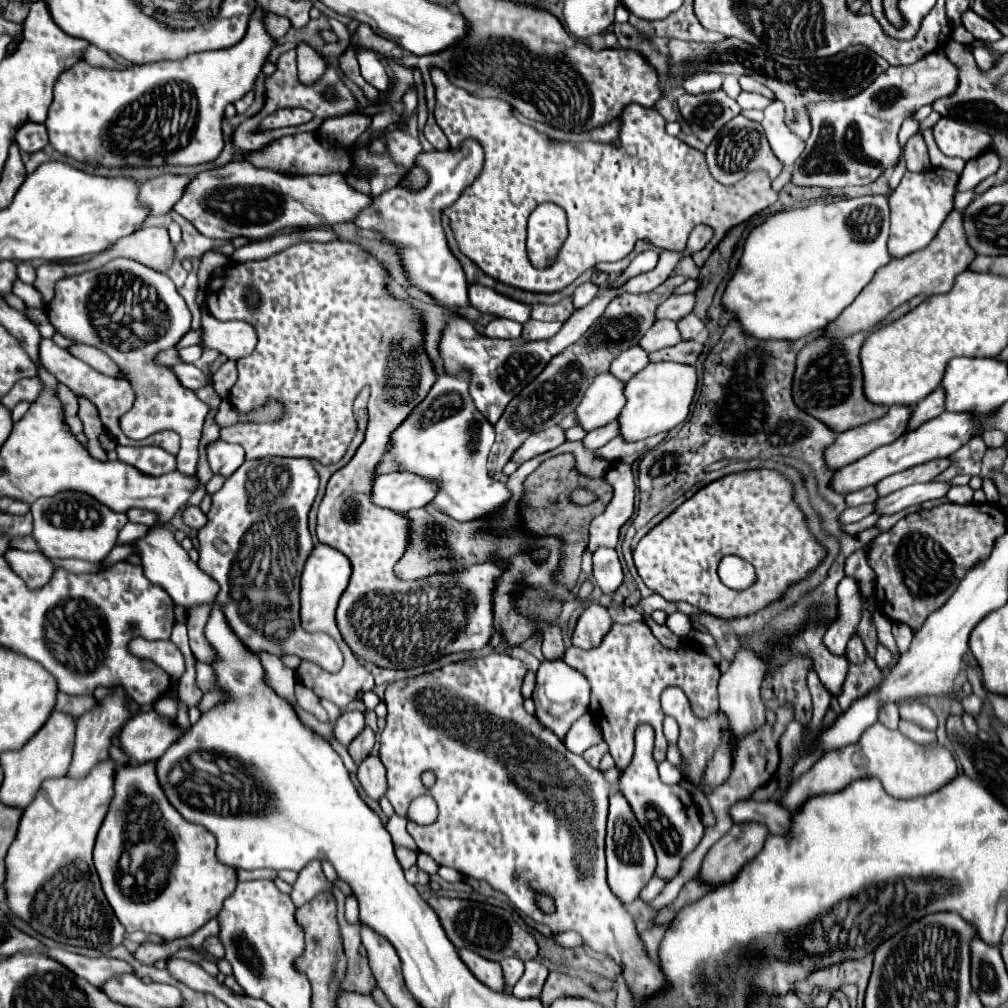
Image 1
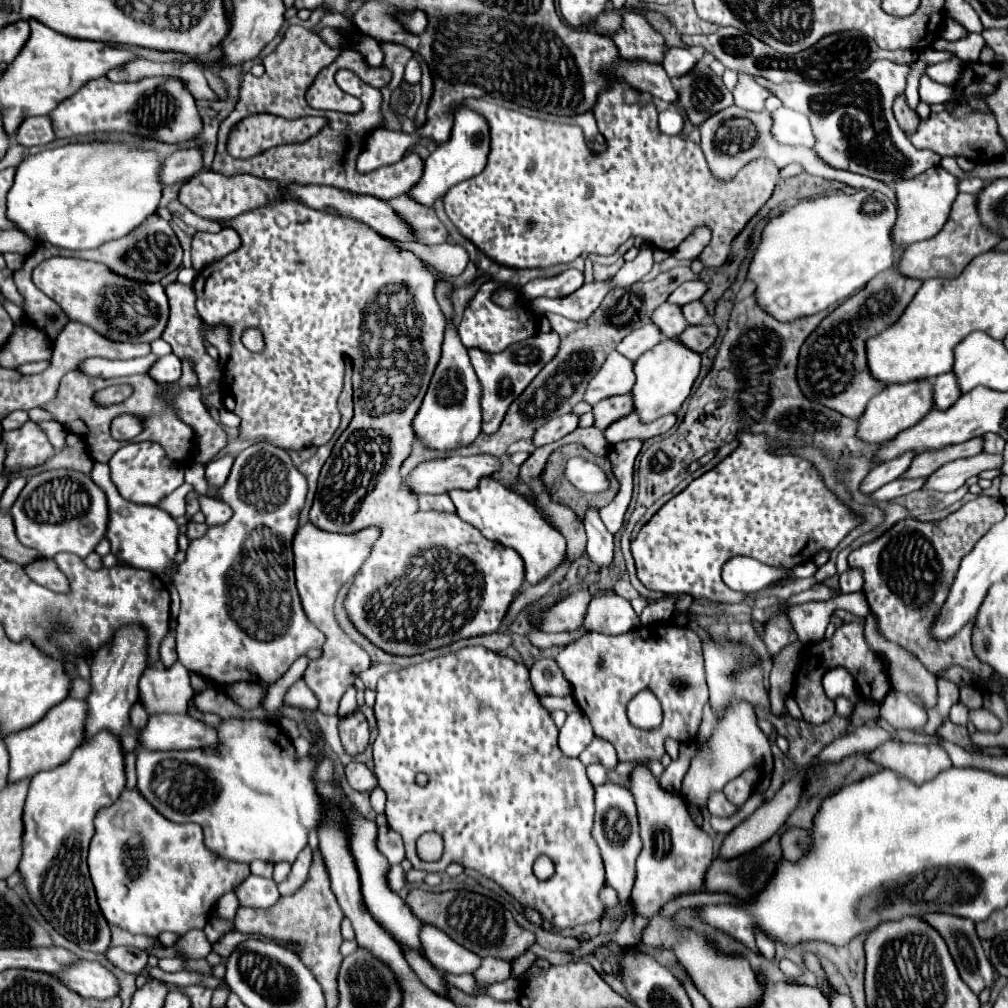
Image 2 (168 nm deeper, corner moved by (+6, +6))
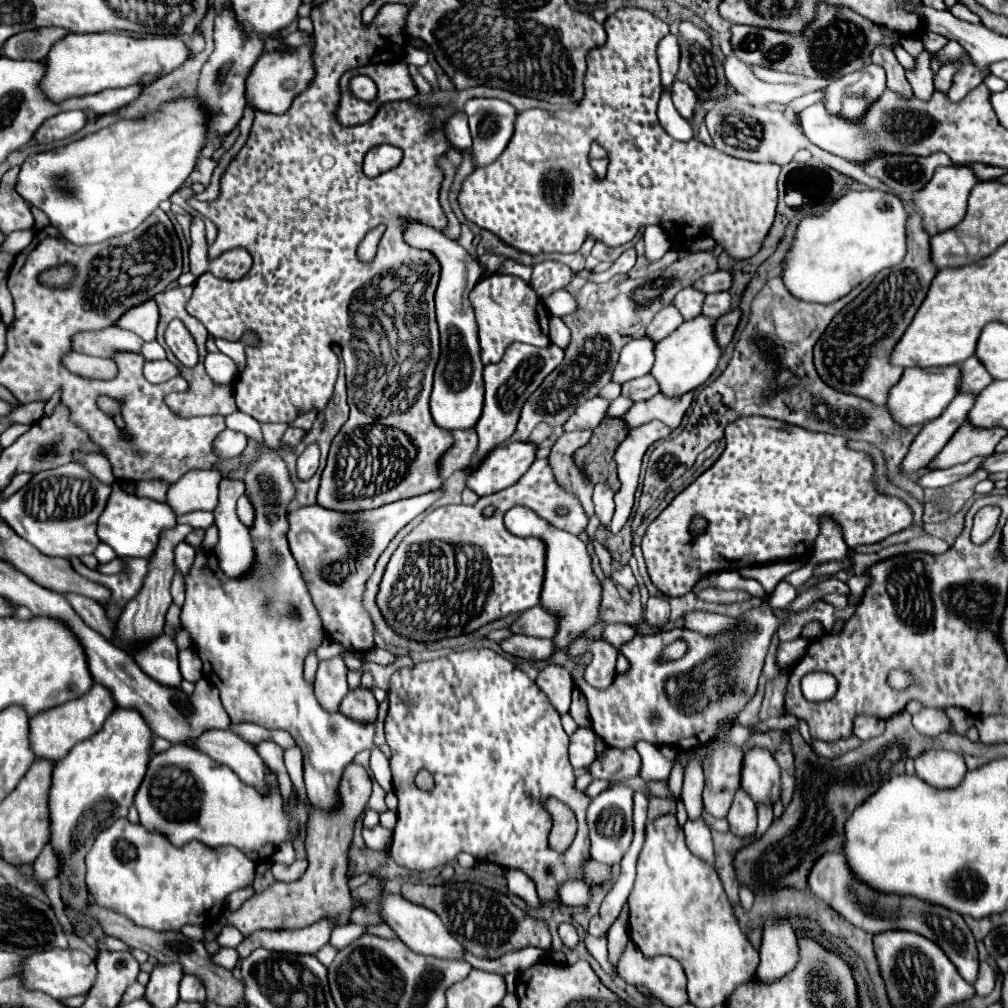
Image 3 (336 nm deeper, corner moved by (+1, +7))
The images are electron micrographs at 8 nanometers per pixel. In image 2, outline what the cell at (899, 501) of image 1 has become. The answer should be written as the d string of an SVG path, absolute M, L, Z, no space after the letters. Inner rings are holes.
M978 453L966 459L956 459L952 463L942 465L936 473L932 473L924 485L924 489L934 491L956 491L962 487L970 477L980 475L986 469L1002 469L1004 457L1002 455L990 455L990 453Z

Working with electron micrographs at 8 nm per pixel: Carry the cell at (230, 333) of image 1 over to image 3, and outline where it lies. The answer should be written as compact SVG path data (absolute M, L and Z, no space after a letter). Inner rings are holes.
M229 428L219 432L217 438L213 440L213 452L219 458L235 458L243 452L245 446L247 446L247 436Z

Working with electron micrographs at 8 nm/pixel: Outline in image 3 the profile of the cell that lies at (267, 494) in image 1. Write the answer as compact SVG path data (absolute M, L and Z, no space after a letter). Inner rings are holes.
M237 410L225 418L225 424L231 430L239 430L255 438L257 444L261 446L259 454L247 464L245 478L243 478L245 496L255 508L255 520L253 520L253 526L249 528L253 550L255 550L255 562L245 576L229 578L225 576L225 572L221 572L215 552L199 546L195 552L195 562L191 564L189 572L183 576L185 586L187 586L187 598L181 608L181 624L191 638L191 648L203 660L203 678L209 680L209 684L213 684L219 690L221 702L231 722L253 722L269 730L277 730L277 728L287 730L295 738L297 746L303 750L305 788L307 788L307 796L311 804L323 812L333 812L335 808L341 806L341 796L337 788L339 788L343 770L357 752L369 750L373 746L373 726L351 722L339 712L335 714L325 712L317 704L311 684L303 680L303 660L309 652L315 652L323 644L325 636L321 634L323 632L321 616L311 602L311 596L301 578L299 566L287 542L287 530L289 530L289 522L287 522L289 510L287 508L289 508L289 502L295 498L295 488L293 488L285 460L281 460L281 456L265 444L261 424L255 418ZM289 610L297 610L299 616L293 618Z

